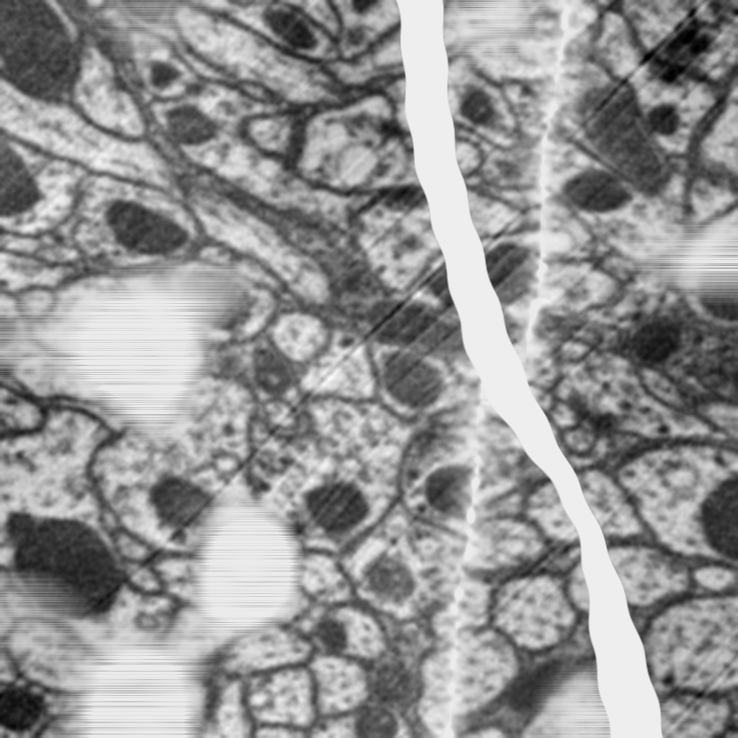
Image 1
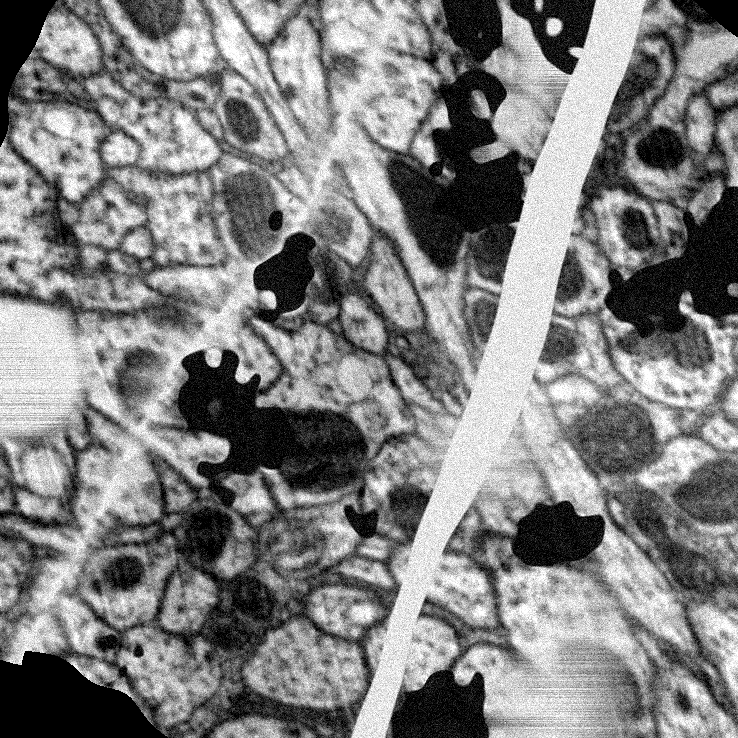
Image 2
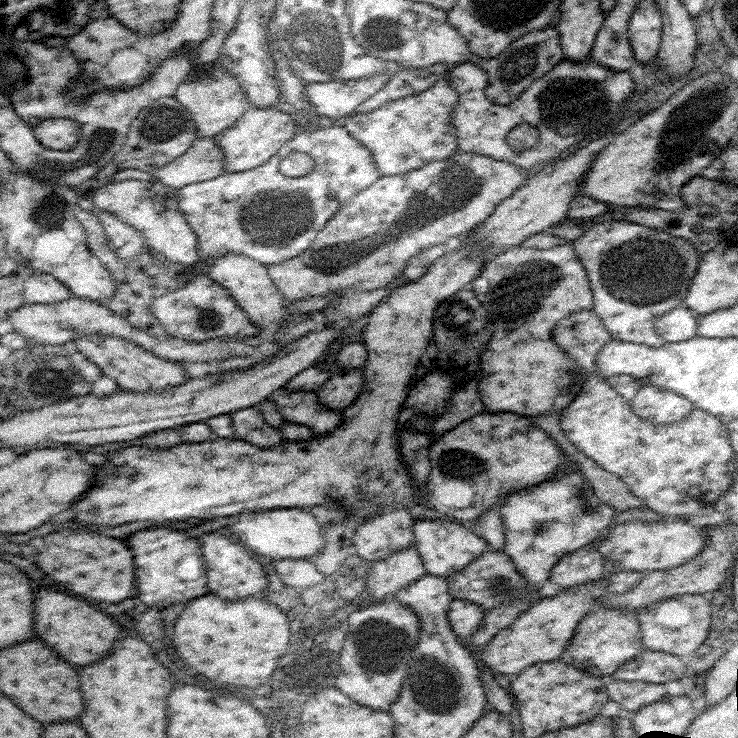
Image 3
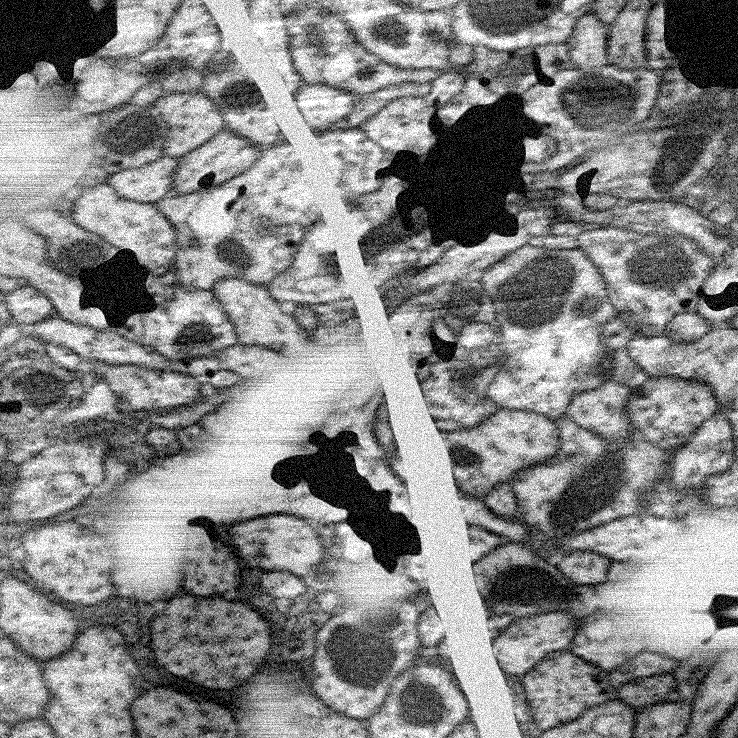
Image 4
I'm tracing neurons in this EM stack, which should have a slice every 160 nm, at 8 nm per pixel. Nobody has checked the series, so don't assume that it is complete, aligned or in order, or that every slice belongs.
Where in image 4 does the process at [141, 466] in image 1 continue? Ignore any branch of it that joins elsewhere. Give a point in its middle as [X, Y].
[478, 458]

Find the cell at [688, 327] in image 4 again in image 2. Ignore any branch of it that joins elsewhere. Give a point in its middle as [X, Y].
[119, 151]

